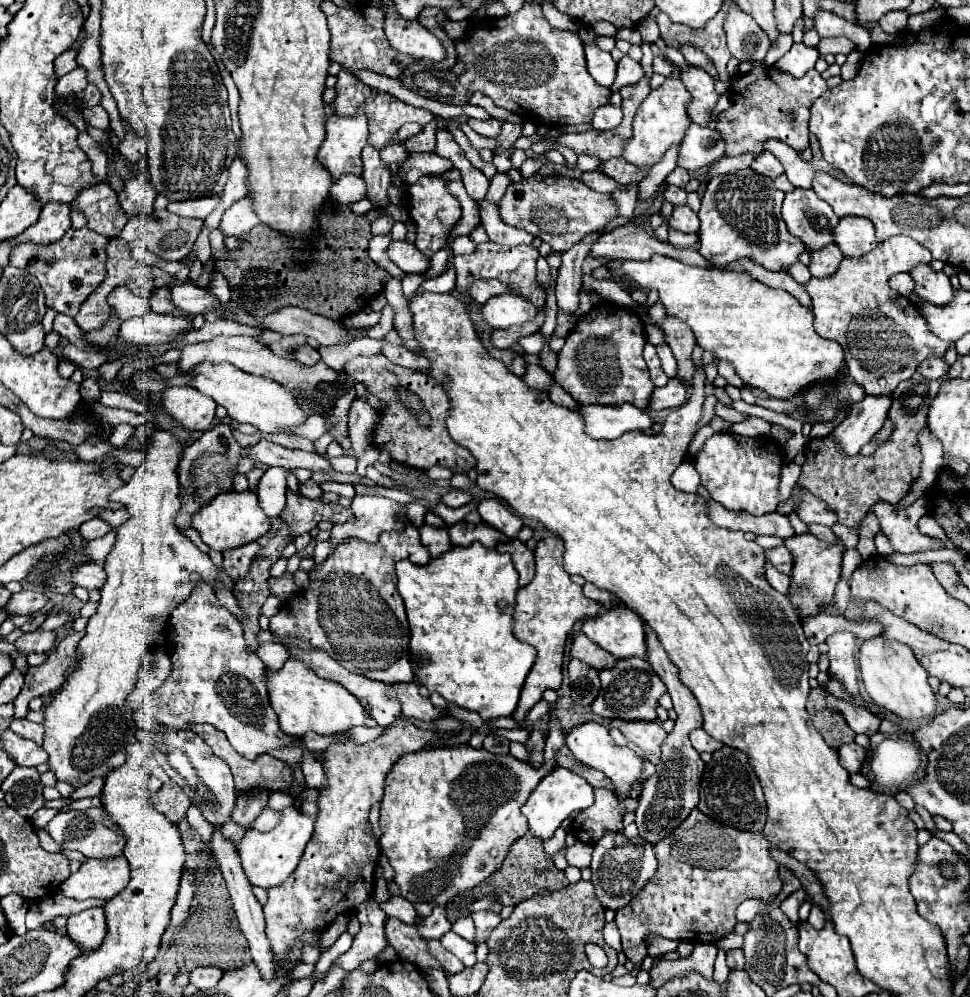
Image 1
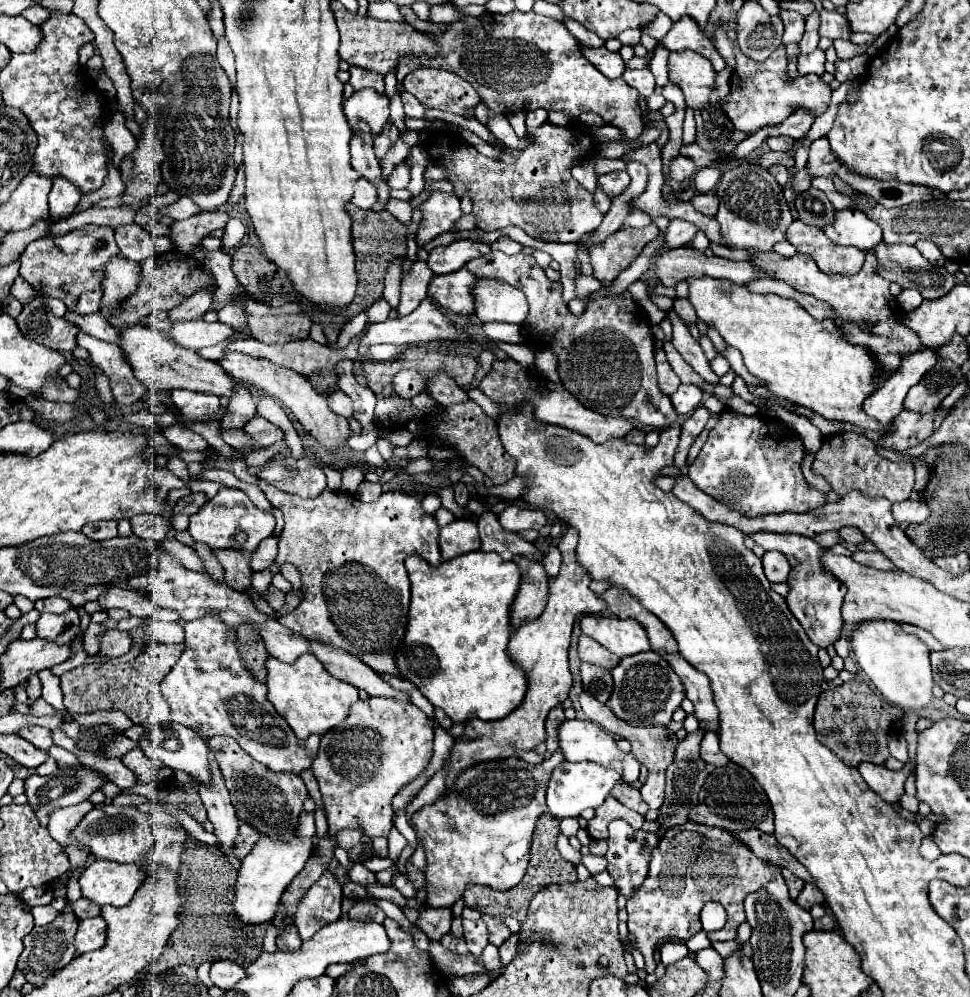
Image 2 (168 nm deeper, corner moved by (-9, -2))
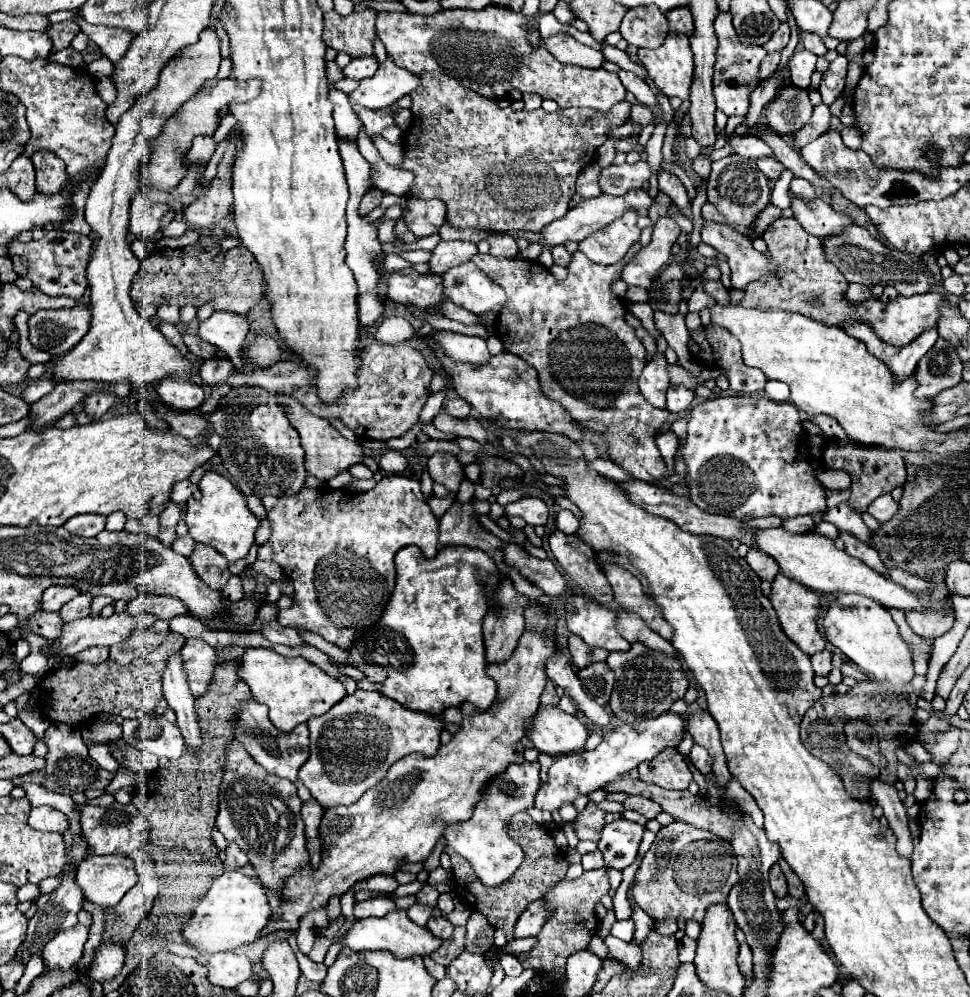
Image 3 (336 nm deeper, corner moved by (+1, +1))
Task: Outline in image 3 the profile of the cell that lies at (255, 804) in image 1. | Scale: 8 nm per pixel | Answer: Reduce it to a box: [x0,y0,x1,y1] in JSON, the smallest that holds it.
[223,842,249,870]

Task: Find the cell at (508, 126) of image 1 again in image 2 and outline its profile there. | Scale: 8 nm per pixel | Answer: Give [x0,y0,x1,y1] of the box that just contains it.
[525,109,547,133]

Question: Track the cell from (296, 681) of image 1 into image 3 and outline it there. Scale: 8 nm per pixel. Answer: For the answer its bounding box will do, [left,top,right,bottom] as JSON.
[237,648,345,732]

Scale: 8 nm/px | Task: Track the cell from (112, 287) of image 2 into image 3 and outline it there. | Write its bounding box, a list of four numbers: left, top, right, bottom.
[49,28,221,386]

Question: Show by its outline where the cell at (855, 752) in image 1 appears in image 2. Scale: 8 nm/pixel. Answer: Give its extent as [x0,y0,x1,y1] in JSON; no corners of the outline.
[859,760,916,803]

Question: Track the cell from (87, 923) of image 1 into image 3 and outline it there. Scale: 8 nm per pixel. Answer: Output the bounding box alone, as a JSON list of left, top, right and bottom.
[43,924,89,970]

